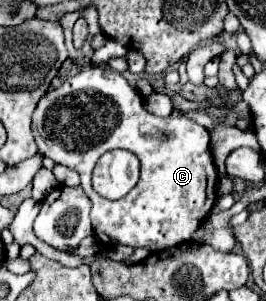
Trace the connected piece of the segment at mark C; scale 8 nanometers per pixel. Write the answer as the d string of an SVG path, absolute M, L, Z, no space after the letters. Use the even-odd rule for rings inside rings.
M89 66L77 76L65 80L65 90L47 90L39 100L33 114L33 134L39 152L57 164L69 166L81 174L81 188L91 200L91 222L95 236L105 248L125 244L133 248L147 248L159 252L161 248L171 248L191 240L191 234L205 220L217 198L217 168L209 152L209 132L187 116L181 118L157 118L149 114L143 106L143 96L129 86L129 82L115 70L103 70L99 66ZM113 148L127 148L141 160L141 178L137 186L119 200L107 200L93 192L91 172L97 160Z

